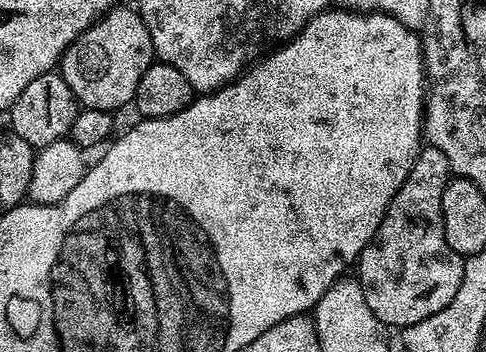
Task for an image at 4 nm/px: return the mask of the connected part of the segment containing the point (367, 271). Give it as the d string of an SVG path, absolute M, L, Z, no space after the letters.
M426 144L415 159L415 167L411 167L411 175L407 175L403 187L399 187L395 199L391 199L377 233L357 258L356 280L363 287L363 296L367 298L371 311L375 311L375 319L379 319L387 327L397 325L398 330L403 330L408 325L427 319L427 315L443 311L443 307L447 307L447 303L455 299L455 291L459 291L465 263L461 254L454 253L447 243L447 235L443 231L443 191L450 176L447 155L443 155L443 151L433 145Z

